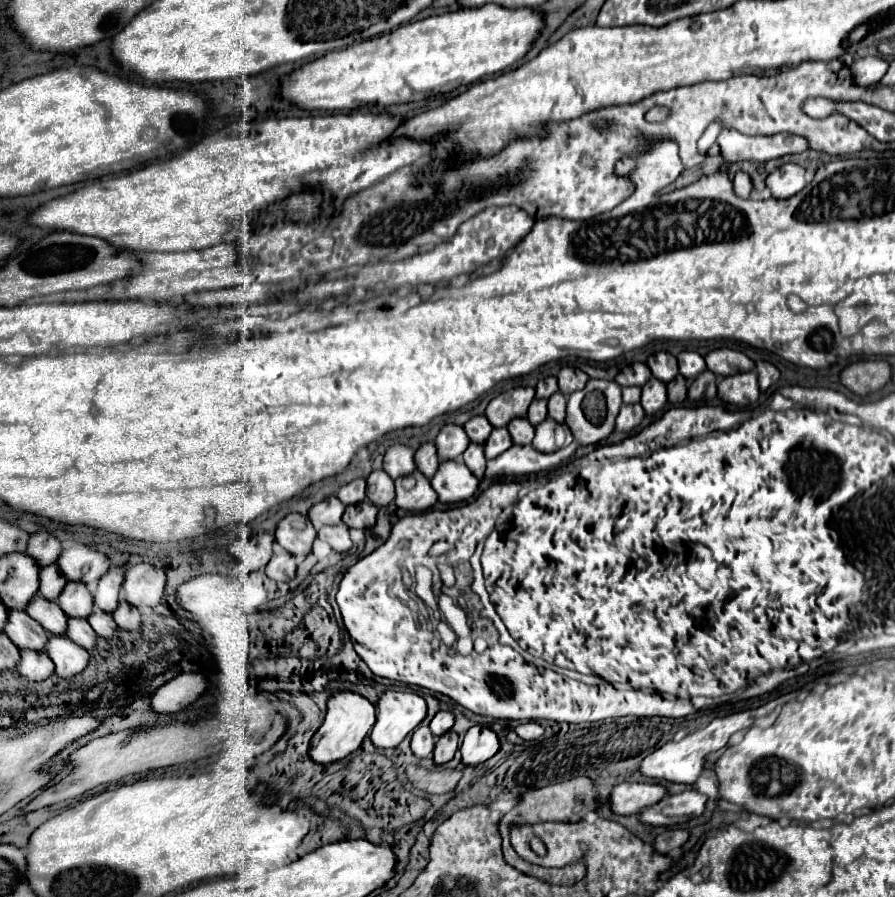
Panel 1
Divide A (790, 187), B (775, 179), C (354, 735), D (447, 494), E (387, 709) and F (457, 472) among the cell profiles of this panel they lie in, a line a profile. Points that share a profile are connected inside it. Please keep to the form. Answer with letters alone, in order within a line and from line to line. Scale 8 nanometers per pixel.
A B
C
D F
E

